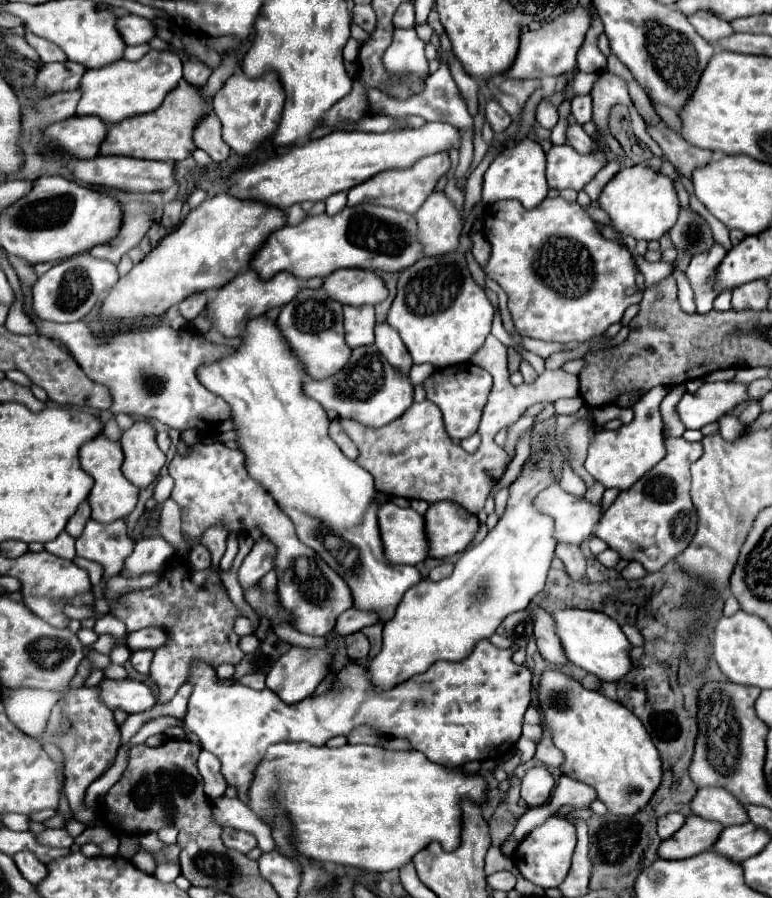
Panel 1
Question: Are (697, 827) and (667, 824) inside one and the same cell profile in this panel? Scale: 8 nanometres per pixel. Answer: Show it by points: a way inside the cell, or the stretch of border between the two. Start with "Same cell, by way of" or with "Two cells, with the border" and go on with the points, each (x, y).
Two cells, with the border (662, 840), (668, 840), (683, 827), (683, 824), (686, 822), (686, 815)

